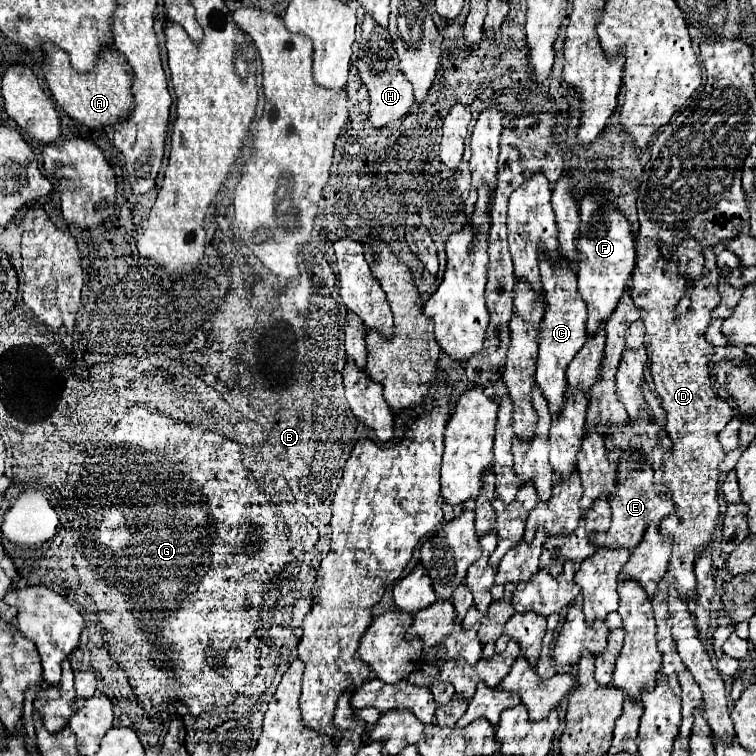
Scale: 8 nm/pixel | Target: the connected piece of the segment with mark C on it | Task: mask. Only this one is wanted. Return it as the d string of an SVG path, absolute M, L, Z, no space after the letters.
M544 255L540 257L540 275L544 287L544 301L546 313L540 323L540 351L538 351L538 369L536 369L536 387L542 391L544 399L548 401L550 413L558 415L564 407L564 393L566 393L566 369L580 347L586 343L586 307L576 291L576 273L568 263L562 259L552 263Z

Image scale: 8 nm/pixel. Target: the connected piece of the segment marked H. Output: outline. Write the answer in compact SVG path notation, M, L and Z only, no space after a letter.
M364 17L358 43L360 43L360 49L358 49L356 65L358 65L362 83L366 85L368 93L370 93L370 123L374 127L384 127L392 121L402 119L406 115L406 111L412 107L412 103L414 103L412 85L406 81L406 77L398 69L396 49L392 47L388 31L384 27L376 27L374 19Z

